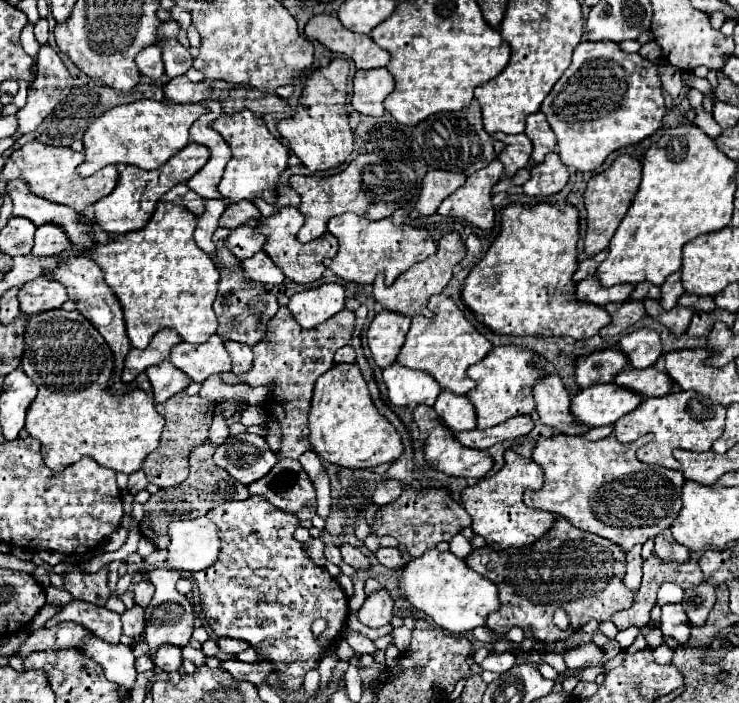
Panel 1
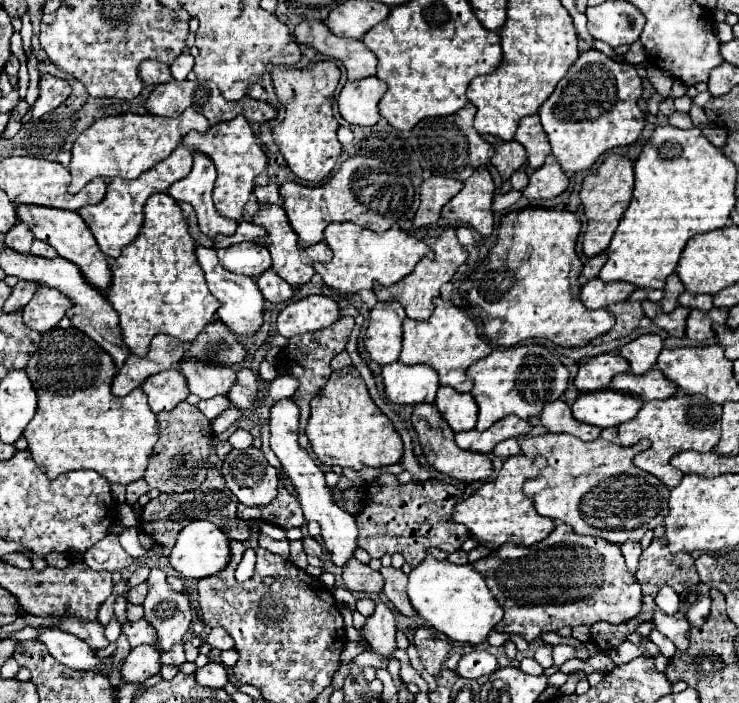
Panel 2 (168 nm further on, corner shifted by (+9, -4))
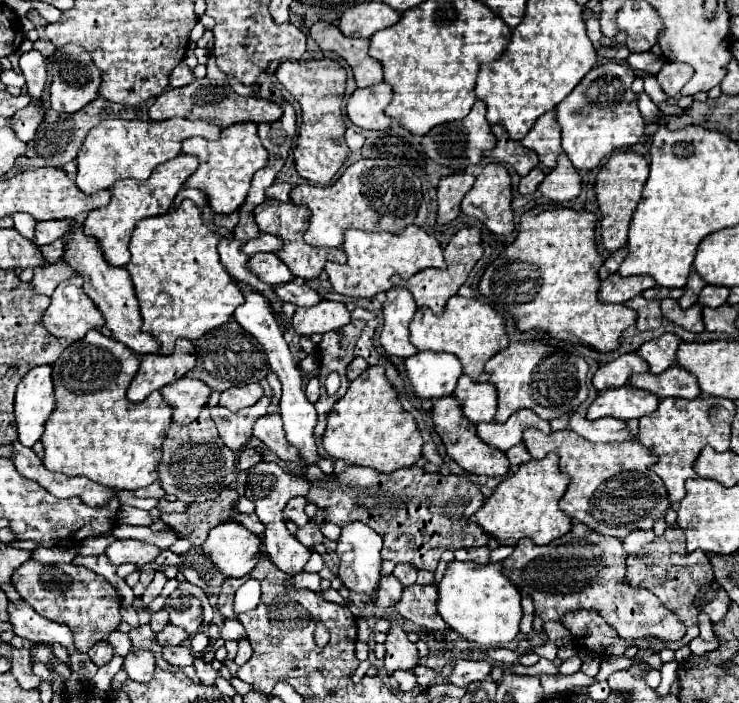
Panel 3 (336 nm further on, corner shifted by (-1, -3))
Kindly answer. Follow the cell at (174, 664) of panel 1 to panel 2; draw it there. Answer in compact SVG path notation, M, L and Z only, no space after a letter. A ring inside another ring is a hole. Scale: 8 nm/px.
M136 646L122 664L122 680L142 684L146 678L160 672L160 652L154 646Z

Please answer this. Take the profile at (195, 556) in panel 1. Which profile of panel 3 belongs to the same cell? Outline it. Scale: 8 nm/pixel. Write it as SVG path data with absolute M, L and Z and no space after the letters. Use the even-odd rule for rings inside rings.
M226 521L210 529L198 557L208 559L224 577L242 577L254 569L258 553L258 535L234 521Z

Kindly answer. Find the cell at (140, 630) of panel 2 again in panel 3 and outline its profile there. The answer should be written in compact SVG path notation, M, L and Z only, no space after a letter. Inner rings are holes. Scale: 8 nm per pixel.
M170 623L160 633L156 633L156 641L158 641L160 647L166 647L166 645L182 645L186 637L188 635L182 629L178 629L178 627L170 625Z

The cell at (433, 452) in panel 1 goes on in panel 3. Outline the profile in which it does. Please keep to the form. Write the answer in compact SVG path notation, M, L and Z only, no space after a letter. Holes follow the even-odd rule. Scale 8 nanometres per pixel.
M446 397L446 399L438 399L434 401L434 409L432 409L432 419L434 419L434 429L436 433L442 437L444 447L446 447L446 455L450 459L454 459L464 471L474 473L474 475L486 475L486 477L500 477L506 475L510 469L510 463L506 459L506 455L498 449L488 447L486 443L482 443L474 431L474 425L470 421L464 419L458 401L454 397Z

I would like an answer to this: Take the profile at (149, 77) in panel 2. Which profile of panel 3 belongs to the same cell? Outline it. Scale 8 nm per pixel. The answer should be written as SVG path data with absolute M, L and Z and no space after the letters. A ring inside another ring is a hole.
M180 63L180 65L170 73L170 87L182 87L182 85L192 83L192 81L194 81L194 75L192 75L192 71L190 71L184 63Z

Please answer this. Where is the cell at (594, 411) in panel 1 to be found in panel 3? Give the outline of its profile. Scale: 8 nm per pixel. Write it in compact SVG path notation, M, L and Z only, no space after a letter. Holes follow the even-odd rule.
M624 385L618 389L602 391L588 407L586 419L600 419L600 417L616 417L622 421L640 419L644 415L650 415L656 407L658 407L656 395Z

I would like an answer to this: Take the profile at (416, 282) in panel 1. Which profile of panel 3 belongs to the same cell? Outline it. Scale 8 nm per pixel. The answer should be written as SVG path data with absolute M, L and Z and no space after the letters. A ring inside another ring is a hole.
M478 227L460 229L460 231L450 239L450 243L448 243L446 249L444 249L444 259L446 259L446 263L448 263L446 269L422 269L422 271L418 271L414 277L410 277L410 279L406 279L406 281L404 281L404 279L396 279L394 285L406 287L406 289L412 293L412 297L414 297L414 301L416 301L418 307L428 307L428 309L432 309L434 315L442 315L446 301L448 301L452 295L458 293L460 285L466 281L468 273L472 271L472 267L476 265L476 261L482 257L482 253L484 253L484 251L482 251L482 245L480 245L480 229L478 229Z

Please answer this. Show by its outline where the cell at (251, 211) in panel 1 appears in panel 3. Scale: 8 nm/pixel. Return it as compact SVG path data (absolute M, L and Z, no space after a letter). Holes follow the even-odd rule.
M262 233L260 237L256 237L256 239L250 239L244 247L242 247L242 251L246 253L246 255L254 255L254 253L258 253L258 251L278 251L282 247L282 239L280 237L276 237L276 235L268 235L268 233Z

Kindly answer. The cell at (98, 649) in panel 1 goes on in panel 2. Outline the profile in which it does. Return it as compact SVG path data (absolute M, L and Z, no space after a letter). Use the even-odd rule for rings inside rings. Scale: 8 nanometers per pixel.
M46 628L44 632L40 632L38 640L46 644L48 652L60 664L64 664L64 666L68 666L72 670L90 670L90 668L102 666L102 664L104 664L104 672L110 670L112 658L106 658L104 662L98 660L96 652L90 650L84 640L76 638L74 634L62 632L60 628Z

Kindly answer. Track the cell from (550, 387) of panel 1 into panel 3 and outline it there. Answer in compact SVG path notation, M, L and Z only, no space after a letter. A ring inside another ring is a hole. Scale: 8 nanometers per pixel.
M574 411L570 415L570 429L574 433L578 433L580 437L584 437L586 441L592 441L592 443L610 443L610 441L634 439L628 433L626 423L622 423L614 417L602 417L602 419L596 419L596 421L588 421L578 411Z

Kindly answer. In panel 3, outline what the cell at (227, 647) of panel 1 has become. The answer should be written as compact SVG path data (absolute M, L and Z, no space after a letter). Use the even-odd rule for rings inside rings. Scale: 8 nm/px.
M226 619L224 625L222 625L222 629L220 629L220 637L224 641L228 641L228 639L238 641L238 639L244 637L244 627L238 623L238 619Z

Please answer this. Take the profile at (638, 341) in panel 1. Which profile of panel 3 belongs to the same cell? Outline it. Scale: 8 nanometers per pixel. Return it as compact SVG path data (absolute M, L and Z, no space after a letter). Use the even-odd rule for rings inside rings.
M664 333L658 339L646 341L638 349L638 355L650 365L652 373L662 373L670 365L674 365L678 345L680 345L680 339L674 333Z

